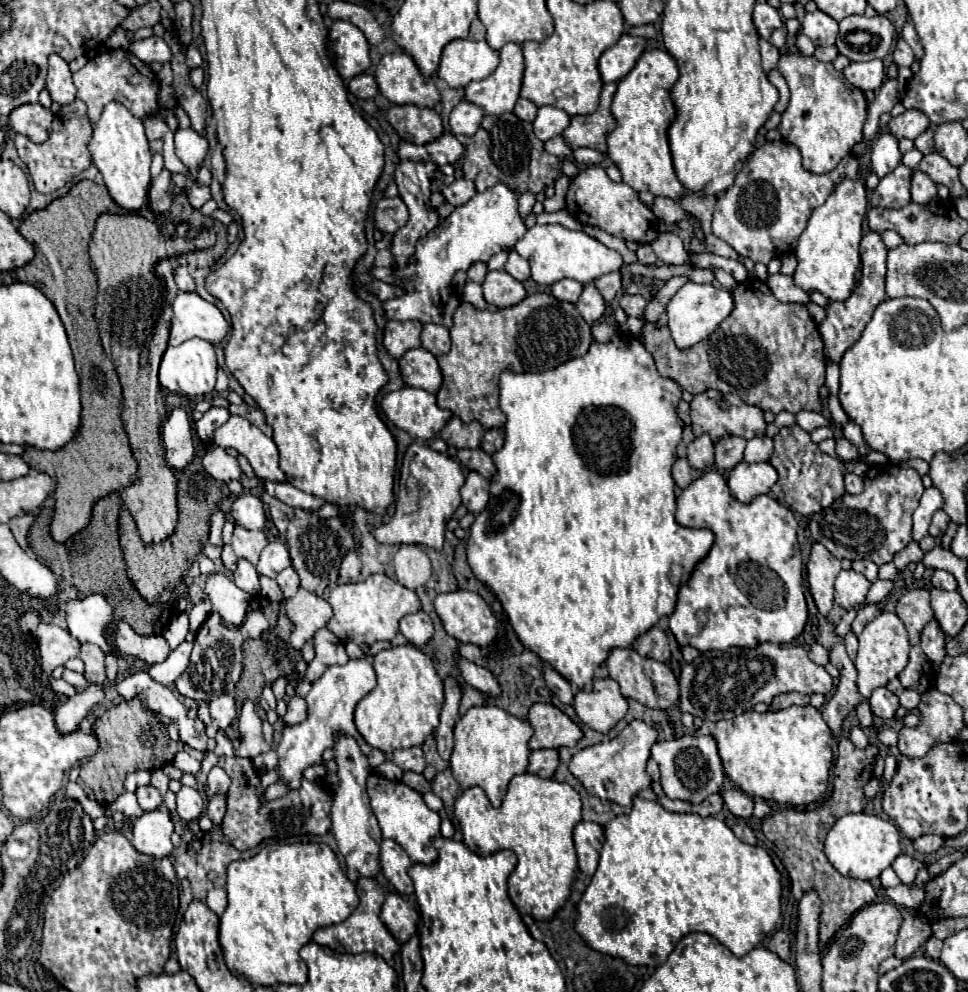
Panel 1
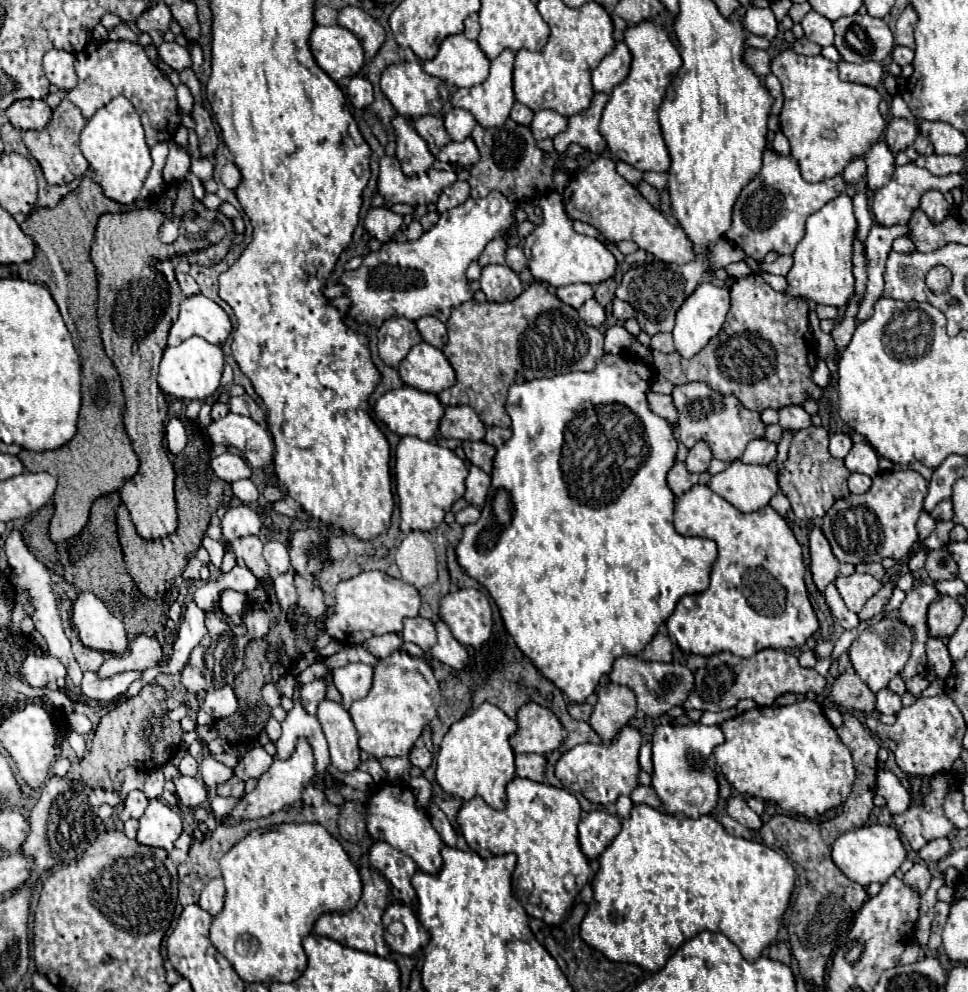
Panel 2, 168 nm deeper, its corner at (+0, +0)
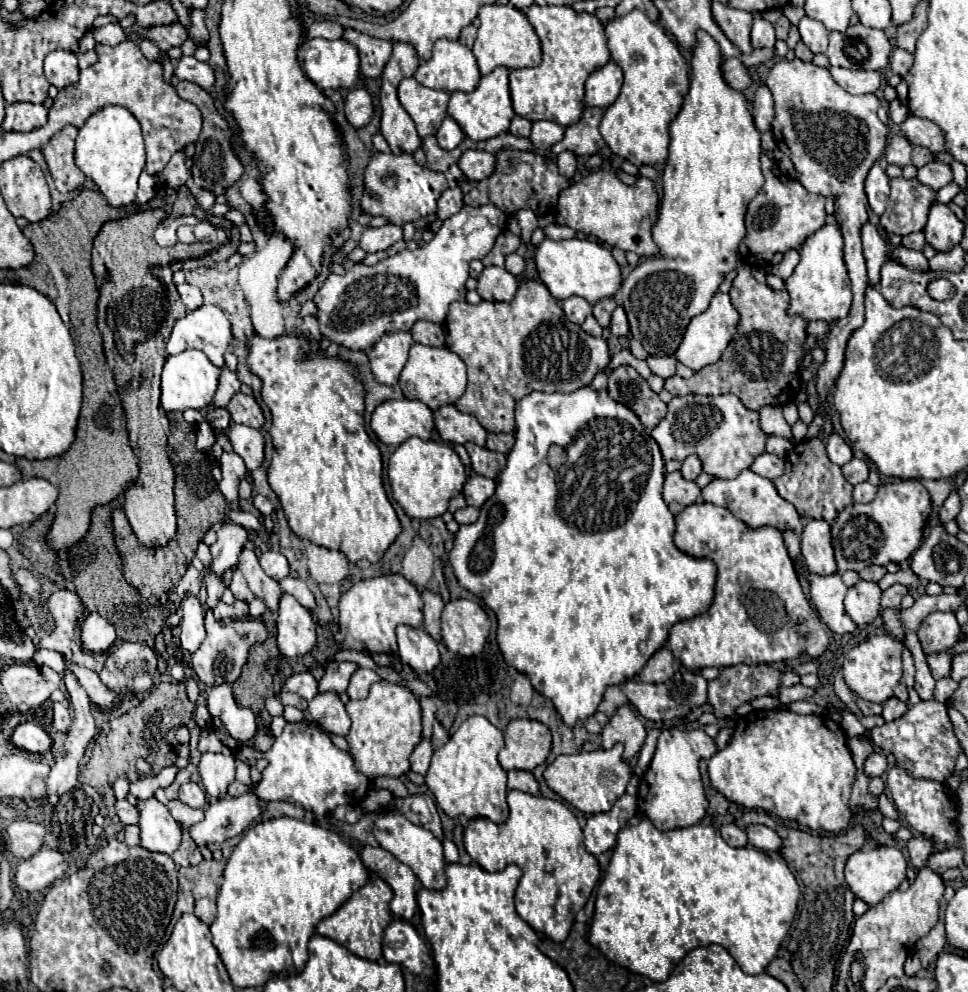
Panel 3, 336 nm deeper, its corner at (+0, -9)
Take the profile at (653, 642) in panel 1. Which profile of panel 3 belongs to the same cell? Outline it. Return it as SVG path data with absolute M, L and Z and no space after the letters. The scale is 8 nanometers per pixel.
M664 646L664 648L660 648L648 662L646 662L646 666L642 668L642 672L640 672L640 680L644 680L644 682L654 682L654 684L658 684L658 682L664 682L664 680L668 680L668 678L672 678L674 676L674 656L672 656L672 652Z

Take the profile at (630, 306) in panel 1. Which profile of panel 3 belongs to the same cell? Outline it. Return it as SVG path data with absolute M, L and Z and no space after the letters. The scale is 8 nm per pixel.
M618 306L612 314L612 322L610 322L610 332L616 334L616 336L626 336L630 332L628 328L628 318L626 318L626 312L622 306Z

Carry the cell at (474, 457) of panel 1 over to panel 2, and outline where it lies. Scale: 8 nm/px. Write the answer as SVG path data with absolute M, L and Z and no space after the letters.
M464 441L462 443L466 457L472 461L472 465L480 467L486 473L492 473L492 463L496 455L496 447L488 445L486 441Z

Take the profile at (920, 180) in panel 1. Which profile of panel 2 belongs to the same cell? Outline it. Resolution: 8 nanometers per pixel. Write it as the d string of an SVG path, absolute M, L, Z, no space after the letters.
M940 191L924 193L920 209L928 215L928 219L932 219L932 223L942 223L942 219L950 213L950 205L946 203L946 199Z

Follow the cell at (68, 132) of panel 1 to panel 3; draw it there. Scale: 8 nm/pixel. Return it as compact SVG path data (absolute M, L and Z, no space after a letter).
M68 124L40 148L58 192L72 192L80 188L86 178L84 172L74 162L76 134L78 134L78 128Z

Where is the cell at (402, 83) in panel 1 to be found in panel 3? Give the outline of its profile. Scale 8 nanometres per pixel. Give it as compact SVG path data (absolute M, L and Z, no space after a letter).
M404 78L398 86L398 100L416 122L418 134L424 138L438 132L442 120L446 118L446 106L450 96L442 90L426 88L414 78Z

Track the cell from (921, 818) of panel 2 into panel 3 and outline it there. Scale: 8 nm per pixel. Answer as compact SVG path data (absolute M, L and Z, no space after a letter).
M914 834L908 842L906 842L906 848L908 848L908 854L910 854L910 862L914 868L922 868L928 860L928 856L934 852L934 842L928 840L926 836L922 834Z

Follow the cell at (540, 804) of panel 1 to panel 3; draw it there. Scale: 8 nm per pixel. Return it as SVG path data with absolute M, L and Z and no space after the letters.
M510 790L507 802L510 816L504 824L494 824L488 818L470 820L464 830L466 852L486 872L504 870L508 864L520 866L522 878L516 888L516 912L534 930L544 932L554 942L564 942L576 912L584 908L598 884L600 866L584 850L582 828L564 802L520 790Z

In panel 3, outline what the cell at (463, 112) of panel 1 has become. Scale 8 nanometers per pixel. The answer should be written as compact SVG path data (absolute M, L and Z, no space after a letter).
M450 116L442 122L440 130L436 132L436 138L438 138L438 144L444 148L444 150L454 150L462 140L464 140L464 132L462 128L456 124L456 120L452 120Z

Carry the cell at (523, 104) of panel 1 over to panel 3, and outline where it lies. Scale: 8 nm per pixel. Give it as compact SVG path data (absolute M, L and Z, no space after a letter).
M514 116L512 124L510 124L510 134L512 136L524 136L524 138L528 138L530 136L530 128L532 128L530 120L526 120L522 116Z

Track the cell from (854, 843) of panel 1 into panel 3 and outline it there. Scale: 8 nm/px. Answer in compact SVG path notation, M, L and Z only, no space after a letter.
M876 846L870 850L858 850L854 852L844 866L846 884L856 894L856 898L868 902L868 906L876 906L888 892L898 890L902 880L906 878L906 858L904 854L894 846Z

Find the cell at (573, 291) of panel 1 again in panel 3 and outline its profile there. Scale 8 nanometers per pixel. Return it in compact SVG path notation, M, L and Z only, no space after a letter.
M570 296L570 298L562 300L560 304L562 304L562 310L566 312L566 316L568 316L572 322L576 322L576 324L582 324L584 318L586 318L588 314L592 314L592 304L586 302L586 300L580 298L580 296Z

